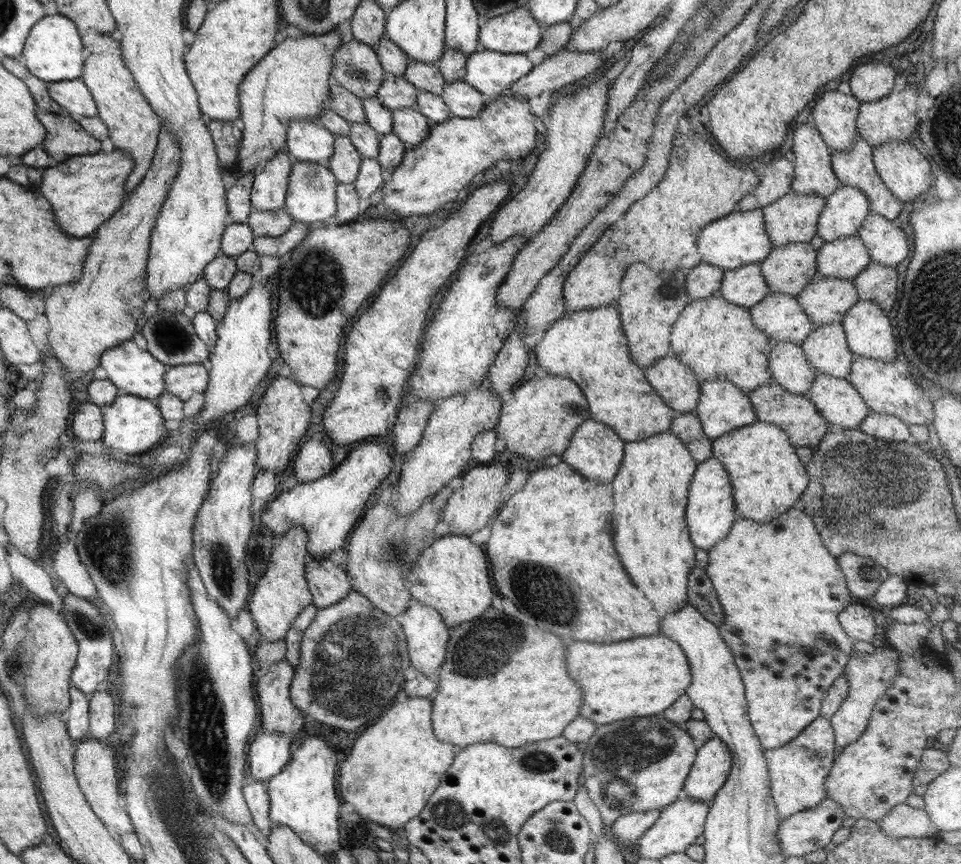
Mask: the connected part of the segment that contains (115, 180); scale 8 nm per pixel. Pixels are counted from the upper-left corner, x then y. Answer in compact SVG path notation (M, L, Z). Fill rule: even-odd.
M115 148L110 154L101 151L93 155L70 157L45 170L26 166L22 162L13 164L4 176L17 183L22 182L22 186L30 186L30 189L38 186L40 194L54 202L54 210L58 210L58 226L66 230L66 234L82 238L94 234L121 210L129 193L128 178L135 167L130 154Z

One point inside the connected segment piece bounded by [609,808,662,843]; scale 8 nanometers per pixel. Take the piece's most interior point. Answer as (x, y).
(632, 826)

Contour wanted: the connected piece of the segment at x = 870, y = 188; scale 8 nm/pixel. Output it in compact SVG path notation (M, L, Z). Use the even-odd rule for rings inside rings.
M859 134L855 138L852 150L834 150L831 156L832 170L836 178L840 181L841 186L853 186L861 190L870 203L870 211L877 213L884 218L894 220L904 208L904 202L898 200L890 190L885 187L881 176L875 169L873 161L874 147L870 146Z

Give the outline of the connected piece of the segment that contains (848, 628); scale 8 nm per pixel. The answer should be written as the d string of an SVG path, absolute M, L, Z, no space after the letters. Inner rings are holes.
M852 602L838 613L837 619L850 638L872 643L877 626L875 613L875 610L870 610L861 603Z

